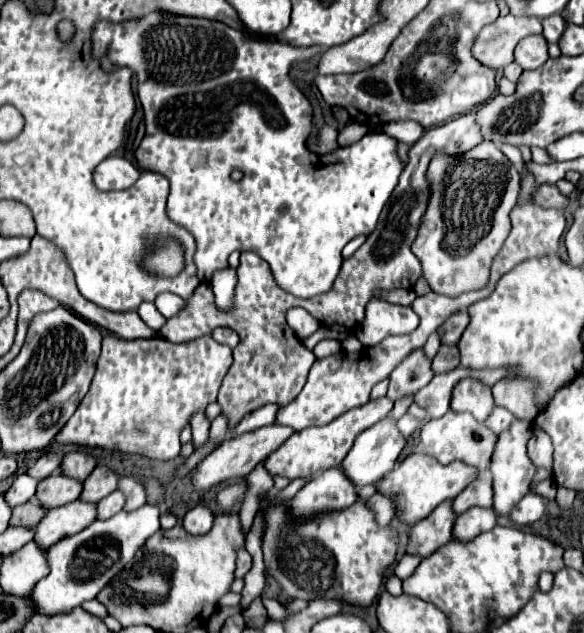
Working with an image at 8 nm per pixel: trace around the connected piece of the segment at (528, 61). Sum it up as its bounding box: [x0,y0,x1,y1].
[515,34,549,70]

